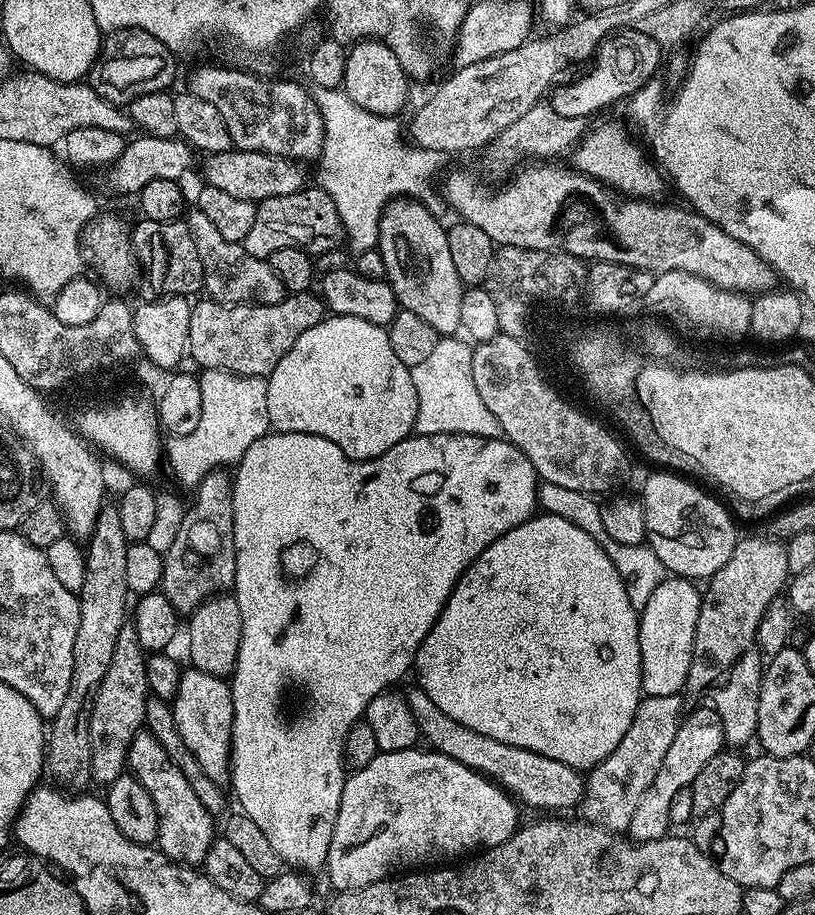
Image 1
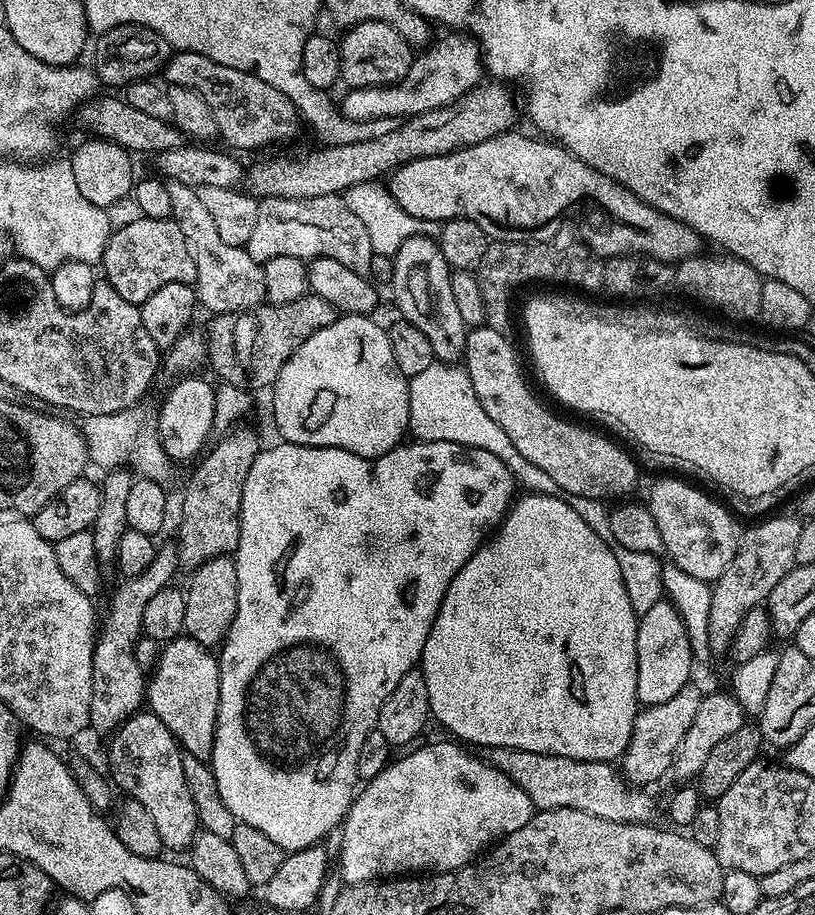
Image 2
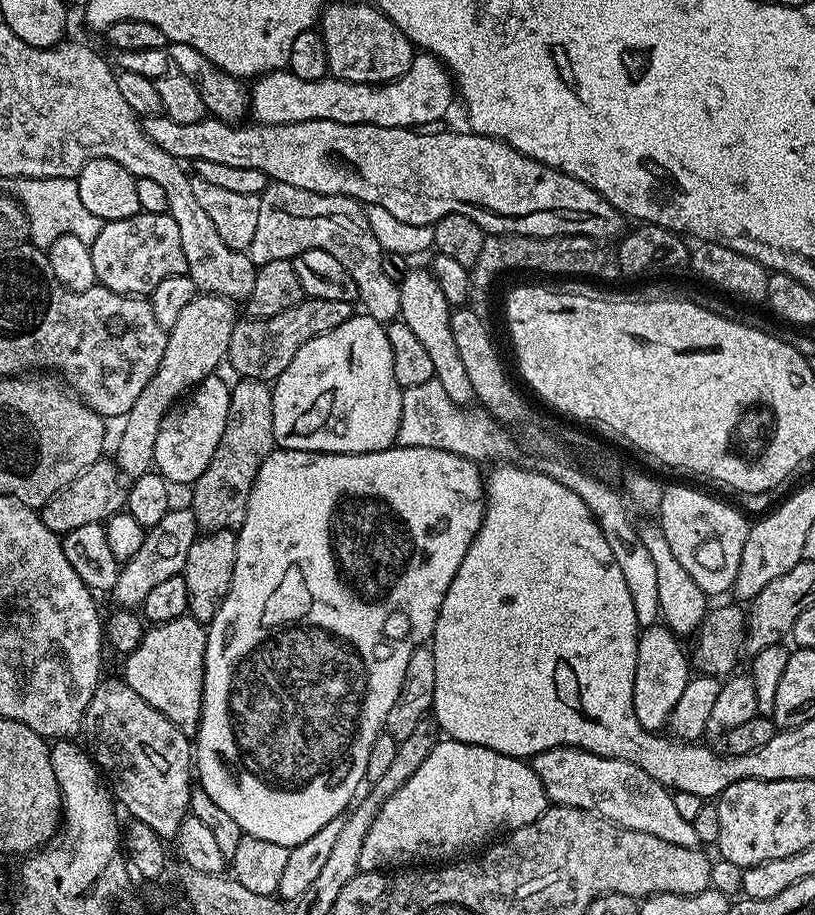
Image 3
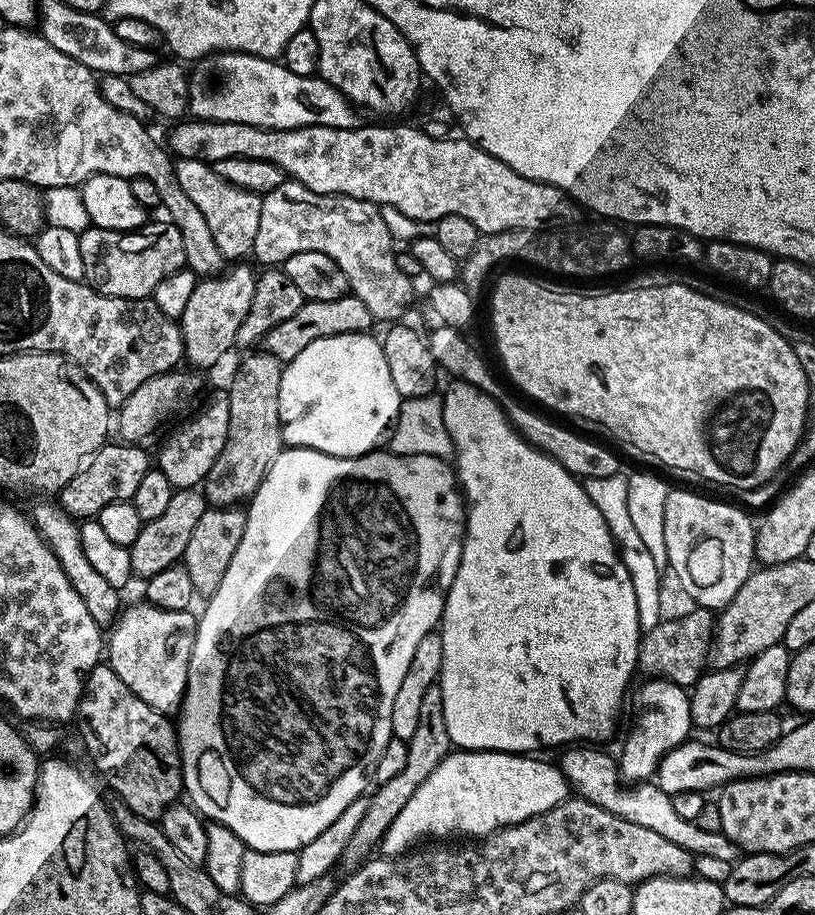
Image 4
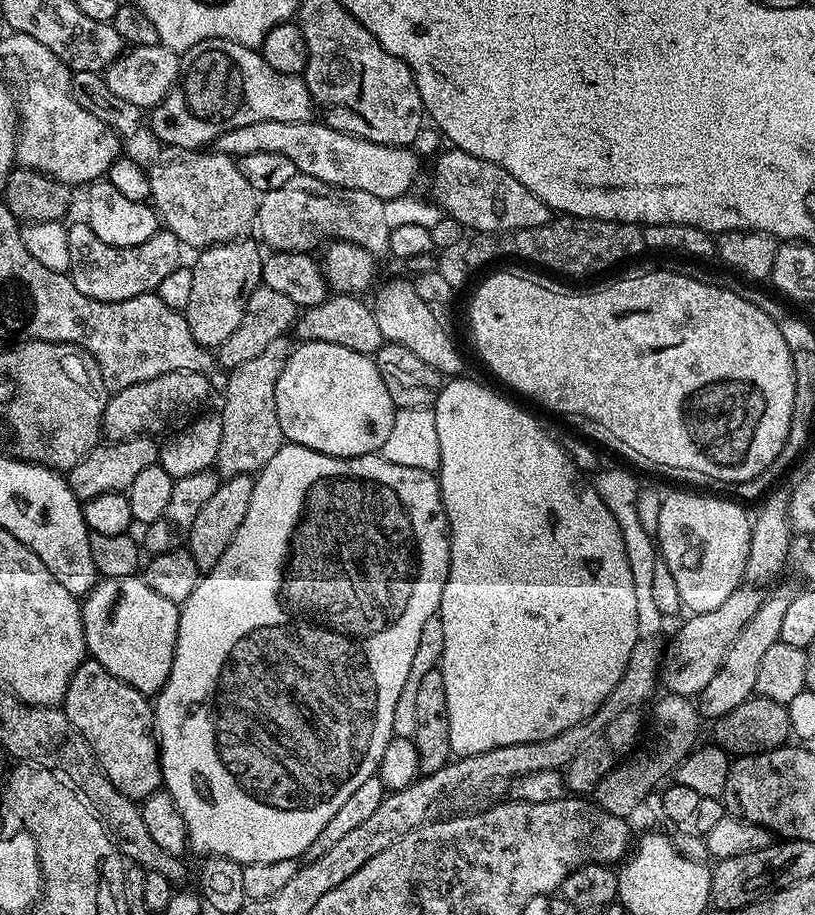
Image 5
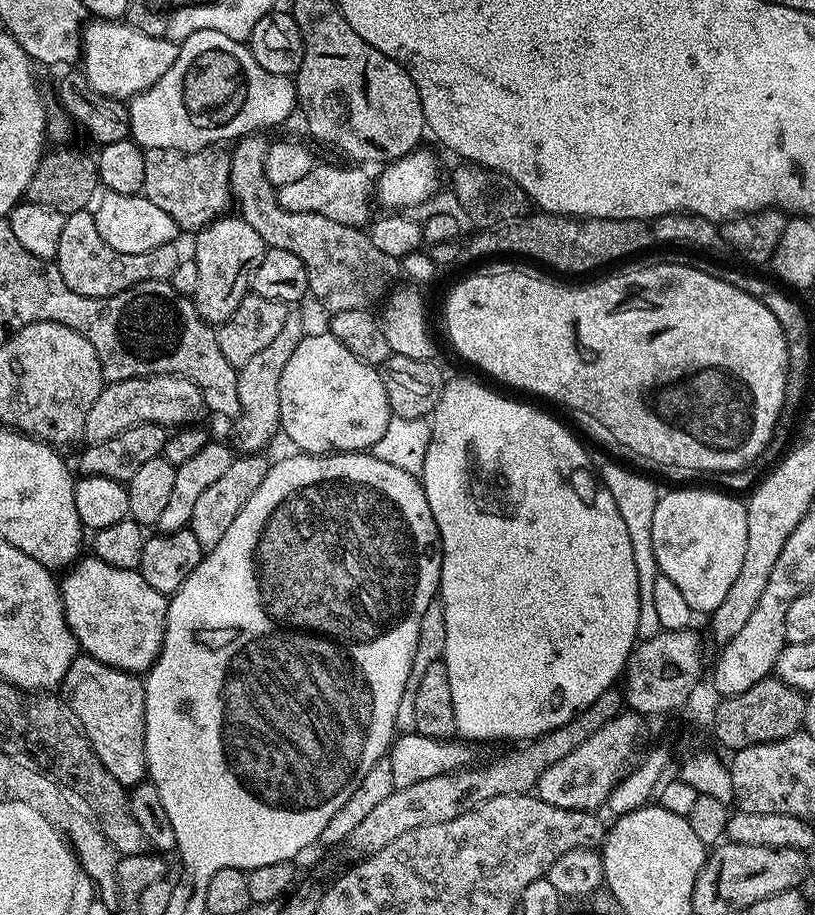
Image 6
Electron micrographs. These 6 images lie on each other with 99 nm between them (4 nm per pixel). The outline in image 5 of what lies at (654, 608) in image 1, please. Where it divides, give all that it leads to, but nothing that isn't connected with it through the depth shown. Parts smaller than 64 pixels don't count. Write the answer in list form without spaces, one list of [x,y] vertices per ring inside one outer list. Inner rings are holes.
[[[664,694],[658,700],[651,705],[650,724],[656,727],[656,741],[653,742],[652,749],[641,760],[629,759],[610,774],[606,774],[606,778],[602,778],[602,782],[598,782],[594,789],[595,803],[615,816],[631,817],[631,812],[647,798],[648,791],[697,747],[696,739],[700,736],[700,720],[702,721],[699,707],[687,696]]]

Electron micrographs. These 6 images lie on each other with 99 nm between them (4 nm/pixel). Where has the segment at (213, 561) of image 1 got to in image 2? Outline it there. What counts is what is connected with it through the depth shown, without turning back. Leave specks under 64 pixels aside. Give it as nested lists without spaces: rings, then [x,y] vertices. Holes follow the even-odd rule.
[[[236,426],[225,431],[221,435],[224,437],[207,449],[184,488],[184,505],[180,508],[180,537],[174,541],[174,547],[179,563],[183,567],[185,564],[188,570],[199,568],[215,556],[235,553],[240,541],[242,486],[246,486],[246,474],[250,474],[250,466],[262,447],[262,441],[244,427]]]

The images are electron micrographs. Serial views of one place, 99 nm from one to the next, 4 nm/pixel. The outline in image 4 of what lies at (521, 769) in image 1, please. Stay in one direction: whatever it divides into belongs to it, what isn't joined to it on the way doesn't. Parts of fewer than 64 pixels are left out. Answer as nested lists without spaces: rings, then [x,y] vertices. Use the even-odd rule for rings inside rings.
[[[568,746],[559,753],[561,756],[560,760],[558,759],[558,767],[568,780],[569,789],[579,799],[594,802],[602,806],[602,810],[610,810],[610,814],[626,818],[626,822],[638,822],[638,826],[646,826],[646,830],[654,830],[654,834],[662,834],[662,838],[674,842],[674,846],[682,846],[687,852],[692,853],[693,857],[709,856],[712,860],[721,860],[724,866],[740,859],[740,845],[730,842],[730,838],[724,832],[702,830],[702,826],[698,826],[696,821],[681,818],[674,811],[671,796],[654,782],[636,782],[631,786],[625,786],[617,761],[613,757],[611,760],[606,753],[599,752],[596,748],[599,747]]]

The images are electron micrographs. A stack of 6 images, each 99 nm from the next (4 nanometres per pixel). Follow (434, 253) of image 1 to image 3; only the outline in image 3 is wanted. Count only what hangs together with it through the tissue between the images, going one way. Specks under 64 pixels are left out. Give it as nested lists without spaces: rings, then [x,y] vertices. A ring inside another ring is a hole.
[[[409,271],[405,280],[399,281],[400,286],[400,314],[399,319],[404,321],[422,346],[430,354],[436,367],[434,379],[442,382],[442,390],[450,394],[456,404],[468,406],[473,403],[474,395],[470,386],[470,378],[466,378],[466,366],[462,366],[462,358],[458,358],[458,346],[454,346],[454,334],[451,330],[453,309],[450,307],[446,294],[442,294],[442,286],[432,276],[431,271]]]

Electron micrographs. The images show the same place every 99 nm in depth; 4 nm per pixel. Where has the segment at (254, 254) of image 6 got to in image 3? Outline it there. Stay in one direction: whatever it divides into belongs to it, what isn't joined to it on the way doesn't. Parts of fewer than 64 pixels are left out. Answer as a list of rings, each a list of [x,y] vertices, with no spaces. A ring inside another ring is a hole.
[[[197,294],[184,307],[180,317],[174,321],[174,326],[167,329],[166,354],[162,354],[162,362],[154,378],[146,382],[146,390],[138,394],[138,402],[130,406],[128,415],[122,420],[124,429],[120,432],[120,441],[116,444],[116,456],[114,455],[114,463],[121,477],[133,481],[142,474],[153,471],[154,441],[158,438],[162,418],[181,397],[201,384],[207,376],[213,375],[220,363],[225,363],[230,338],[238,322],[236,308],[237,305],[225,296]]]

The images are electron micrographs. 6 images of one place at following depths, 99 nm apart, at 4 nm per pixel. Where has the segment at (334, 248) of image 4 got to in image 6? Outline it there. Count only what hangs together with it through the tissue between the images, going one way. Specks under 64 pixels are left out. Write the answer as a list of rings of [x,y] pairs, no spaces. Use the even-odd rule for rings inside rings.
[[[324,162],[317,163],[316,167],[310,170],[310,174],[280,188],[276,193],[278,202],[291,212],[322,214],[344,225],[345,229],[359,229],[369,223],[368,203],[371,205],[374,200],[374,184],[370,176],[368,180],[367,174],[360,169],[363,167],[348,167],[352,168],[339,168],[336,164],[324,164]]]

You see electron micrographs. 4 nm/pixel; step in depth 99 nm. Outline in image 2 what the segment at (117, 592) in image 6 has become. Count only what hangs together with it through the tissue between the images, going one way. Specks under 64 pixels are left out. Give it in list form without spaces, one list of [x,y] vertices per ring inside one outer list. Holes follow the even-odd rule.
[[[181,634],[176,637],[175,640],[167,641],[161,647],[160,659],[156,661],[156,667],[154,671],[147,677],[146,680],[146,704],[152,713],[158,718],[162,718],[162,722],[166,722],[166,730],[170,730],[170,734],[175,740],[180,743],[181,749],[187,755],[196,756],[198,759],[205,762],[212,759],[212,747],[214,746],[214,730],[216,729],[216,723],[218,722],[218,682],[220,681],[220,662],[219,659],[209,649],[202,647],[201,644],[192,640],[187,634]]]

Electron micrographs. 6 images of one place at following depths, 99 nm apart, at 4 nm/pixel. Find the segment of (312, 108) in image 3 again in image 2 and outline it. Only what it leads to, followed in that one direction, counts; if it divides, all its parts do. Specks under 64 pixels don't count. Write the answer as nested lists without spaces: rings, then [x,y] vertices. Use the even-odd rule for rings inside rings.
[[[448,34],[436,45],[425,47],[413,59],[410,70],[395,84],[381,84],[379,88],[348,88],[344,101],[339,101],[343,116],[352,120],[411,118],[436,111],[463,98],[481,83],[482,53],[479,44],[468,34]]]

